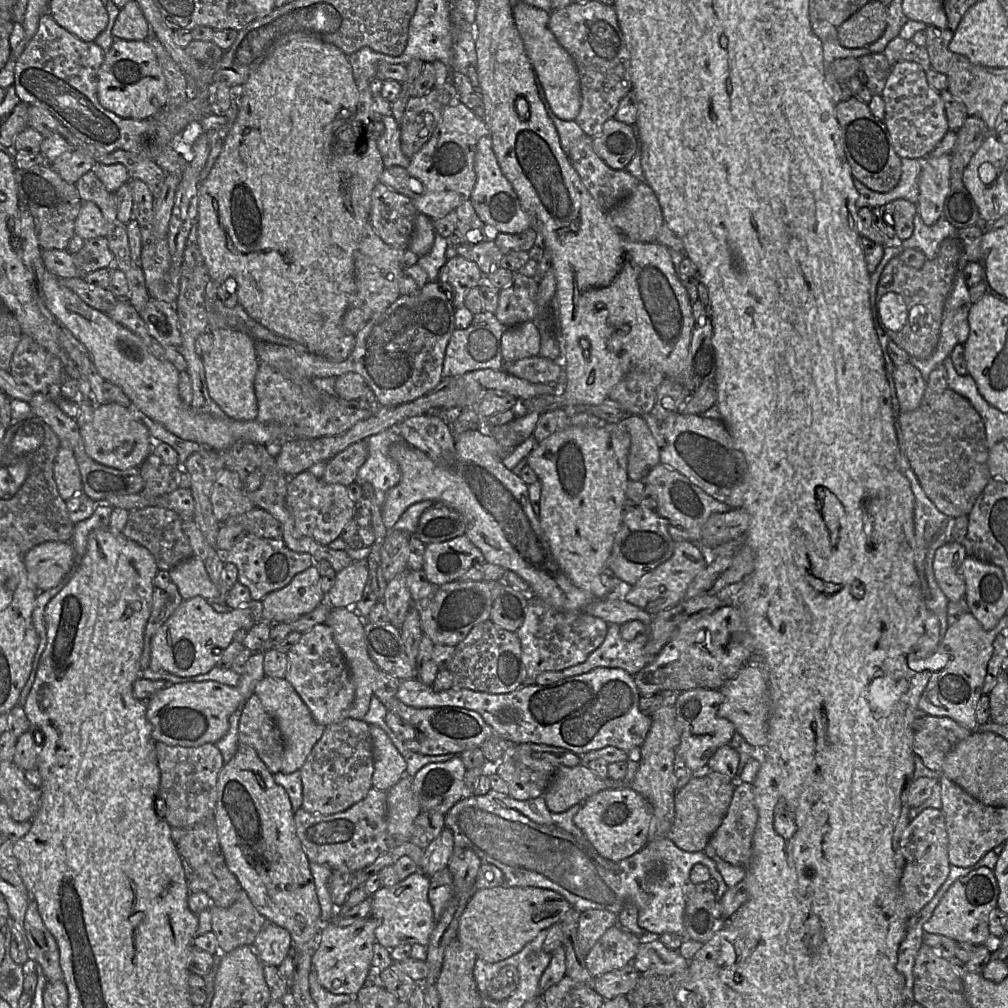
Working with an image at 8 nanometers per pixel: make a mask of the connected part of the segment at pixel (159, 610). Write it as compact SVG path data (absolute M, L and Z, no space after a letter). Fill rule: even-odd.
M172 581L165 587L154 589L151 613L144 630L143 650L140 657L142 670L150 665L151 640L153 635L179 607L183 600L178 587Z

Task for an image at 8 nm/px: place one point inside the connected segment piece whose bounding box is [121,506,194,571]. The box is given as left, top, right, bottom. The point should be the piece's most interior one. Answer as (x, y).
(158, 529)

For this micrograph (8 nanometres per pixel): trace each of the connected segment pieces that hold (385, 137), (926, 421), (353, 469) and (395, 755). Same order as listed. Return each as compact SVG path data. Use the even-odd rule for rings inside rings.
M385 115L382 117L384 131L377 139L377 148L382 157L384 167L400 166L407 168L410 158L406 157L400 147L400 129L394 117Z
M926 388L920 406L913 411L901 411L895 428L900 451L937 509L953 518L968 516L977 498L992 479L984 421L970 401L950 388L937 393Z
M366 439L353 443L326 462L321 479L327 484L349 486L356 481L357 472L367 457L368 444Z
M369 725L369 731L374 759L372 787L387 792L406 776L406 761L380 727Z

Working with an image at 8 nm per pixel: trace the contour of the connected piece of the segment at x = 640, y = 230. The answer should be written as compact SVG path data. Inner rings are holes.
M644 181L616 206L607 211L612 225L632 241L651 243L664 224L663 213L654 191Z

